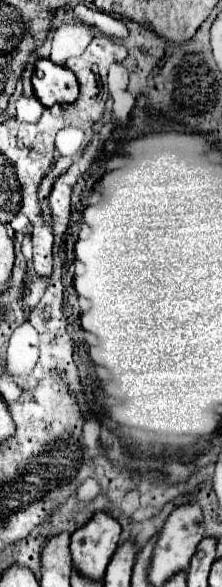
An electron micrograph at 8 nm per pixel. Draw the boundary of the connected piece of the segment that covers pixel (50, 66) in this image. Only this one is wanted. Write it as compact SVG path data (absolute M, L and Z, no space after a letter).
M37 59L33 73L33 91L45 107L55 103L69 105L79 95L79 83L73 71L67 67L55 65L51 59Z

